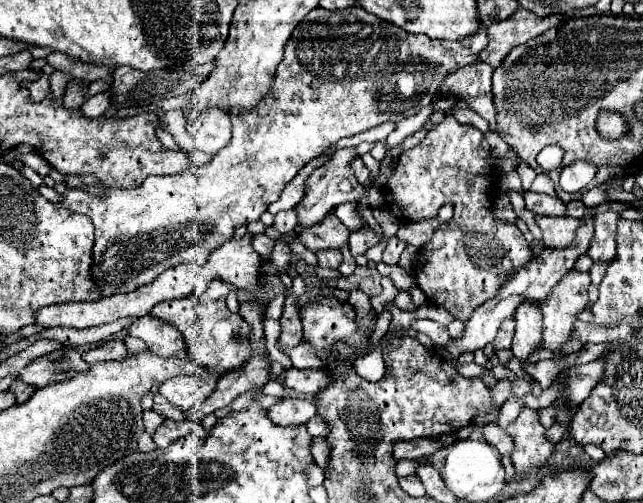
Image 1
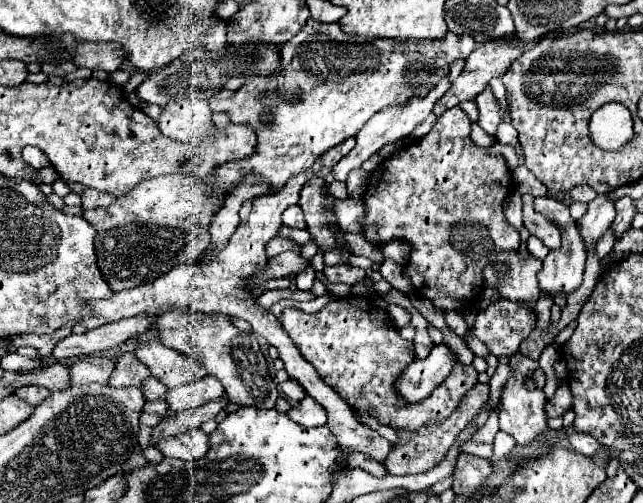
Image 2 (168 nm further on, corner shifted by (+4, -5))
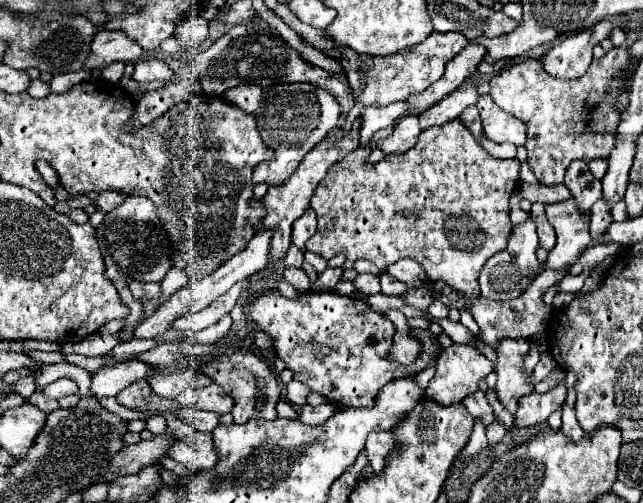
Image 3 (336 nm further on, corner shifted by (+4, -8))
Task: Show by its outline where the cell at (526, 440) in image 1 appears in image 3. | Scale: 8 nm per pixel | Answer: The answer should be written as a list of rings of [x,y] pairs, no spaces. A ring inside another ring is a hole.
[[[507,339],[505,343],[501,343],[501,347],[497,347],[499,363],[495,367],[495,373],[499,379],[495,391],[505,411],[509,411],[511,415],[517,413],[519,399],[533,393],[533,385],[531,385],[533,373],[525,373],[523,369],[527,351],[529,351],[529,343],[525,339],[515,339],[515,341]]]

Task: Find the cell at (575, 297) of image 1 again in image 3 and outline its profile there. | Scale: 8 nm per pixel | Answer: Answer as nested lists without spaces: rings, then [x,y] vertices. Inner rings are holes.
[[[573,199],[547,205],[547,219],[557,233],[557,245],[549,251],[545,269],[571,269],[589,247],[589,223],[579,215]]]

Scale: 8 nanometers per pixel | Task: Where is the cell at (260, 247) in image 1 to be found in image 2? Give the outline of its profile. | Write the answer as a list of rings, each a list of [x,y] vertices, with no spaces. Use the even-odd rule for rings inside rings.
[[[277,236],[277,238],[273,238],[273,240],[267,244],[267,256],[269,256],[269,258],[273,258],[273,256],[277,256],[277,254],[281,254],[281,252],[287,252],[287,250],[299,252],[301,246],[299,246],[295,240],[285,238],[285,236]]]

